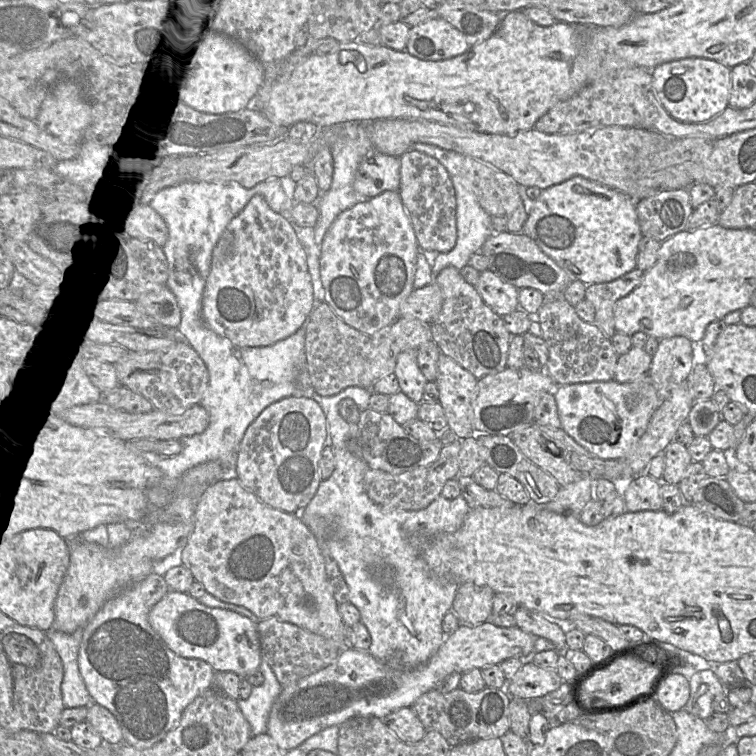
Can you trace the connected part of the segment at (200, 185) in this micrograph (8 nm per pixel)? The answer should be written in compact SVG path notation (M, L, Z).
M268 178L252 188L245 188L235 181L183 181L179 185L160 189L150 197L146 207L159 214L168 226L168 240L162 250L168 263L167 287L174 294L181 311L177 330L186 337L209 373L208 387L199 403L209 414L206 430L181 438L182 450L176 455L162 457L155 452L141 453L148 463L159 468L163 474L161 481L147 491L150 516L153 511L162 510L171 501L182 476L191 468L210 461L221 462L223 469L236 467L243 436L266 407L286 397L310 397L311 393L316 393L309 386L306 370L306 322L293 335L272 345L241 347L216 334L202 318L202 297L213 248L228 223L254 195L261 195L274 212L281 214L292 224L307 254L314 307L325 302L325 290L320 277L320 250L314 241L314 229L299 226L290 218L294 200L286 196L280 178Z

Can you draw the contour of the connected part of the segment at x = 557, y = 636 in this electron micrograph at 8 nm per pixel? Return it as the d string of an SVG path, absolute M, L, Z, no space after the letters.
M515 606L512 614L514 615L516 626L523 631L552 641L556 647L555 650L558 652L567 648L566 631L561 626L545 619L542 614L518 606Z

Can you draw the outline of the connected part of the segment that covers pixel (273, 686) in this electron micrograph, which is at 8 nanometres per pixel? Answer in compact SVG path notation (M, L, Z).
M266 660L261 661L259 670L264 676L263 684L252 687L247 699L237 700L240 710L251 727L252 736L267 732L270 711L283 689Z

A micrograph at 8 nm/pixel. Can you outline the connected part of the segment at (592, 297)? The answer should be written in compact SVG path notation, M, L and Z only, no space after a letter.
M636 268L613 281L587 285L585 300L594 306L593 324L608 339L611 339L616 333L614 324L616 301L632 292L641 283L644 274L644 271Z

